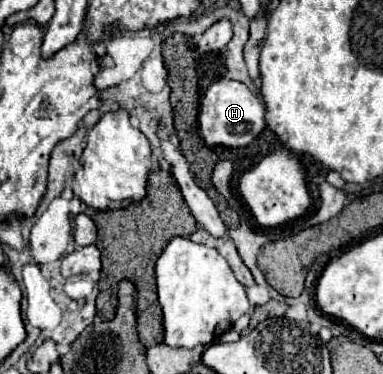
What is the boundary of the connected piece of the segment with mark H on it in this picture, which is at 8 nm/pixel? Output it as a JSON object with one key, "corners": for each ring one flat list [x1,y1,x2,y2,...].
{"corners":[[222,77,206,89,202,105,200,105,198,123,200,123,200,133,206,145,246,147,264,129,264,103,258,97,258,93,250,91,242,81]]}

